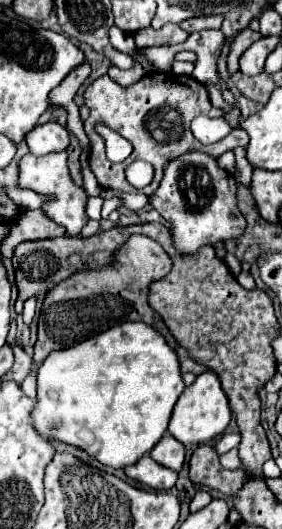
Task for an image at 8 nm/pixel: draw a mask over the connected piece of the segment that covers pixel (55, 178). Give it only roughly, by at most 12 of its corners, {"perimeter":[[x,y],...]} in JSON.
{"perimeter":[[67,152],[27,154],[19,184],[53,194],[45,214],[77,236],[87,194],[67,170]]}

